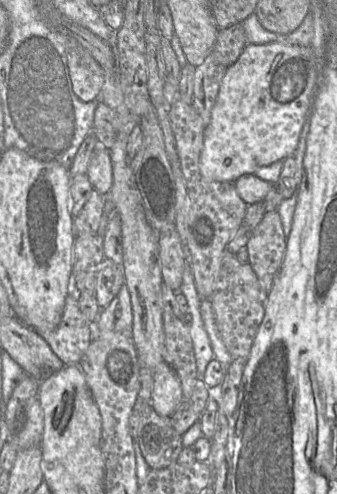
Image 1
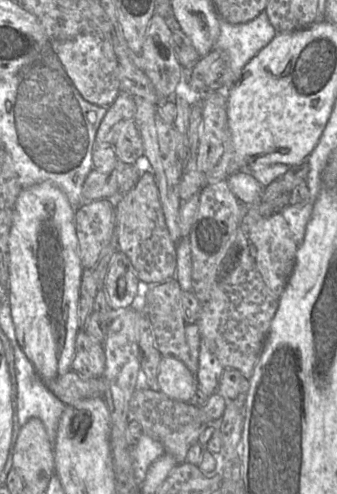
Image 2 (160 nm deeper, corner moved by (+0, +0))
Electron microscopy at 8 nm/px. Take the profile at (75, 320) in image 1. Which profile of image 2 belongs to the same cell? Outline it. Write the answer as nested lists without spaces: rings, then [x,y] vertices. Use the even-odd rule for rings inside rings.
[[[79,329],[75,340],[75,355],[72,370],[87,377],[101,377],[105,369],[103,344]]]

